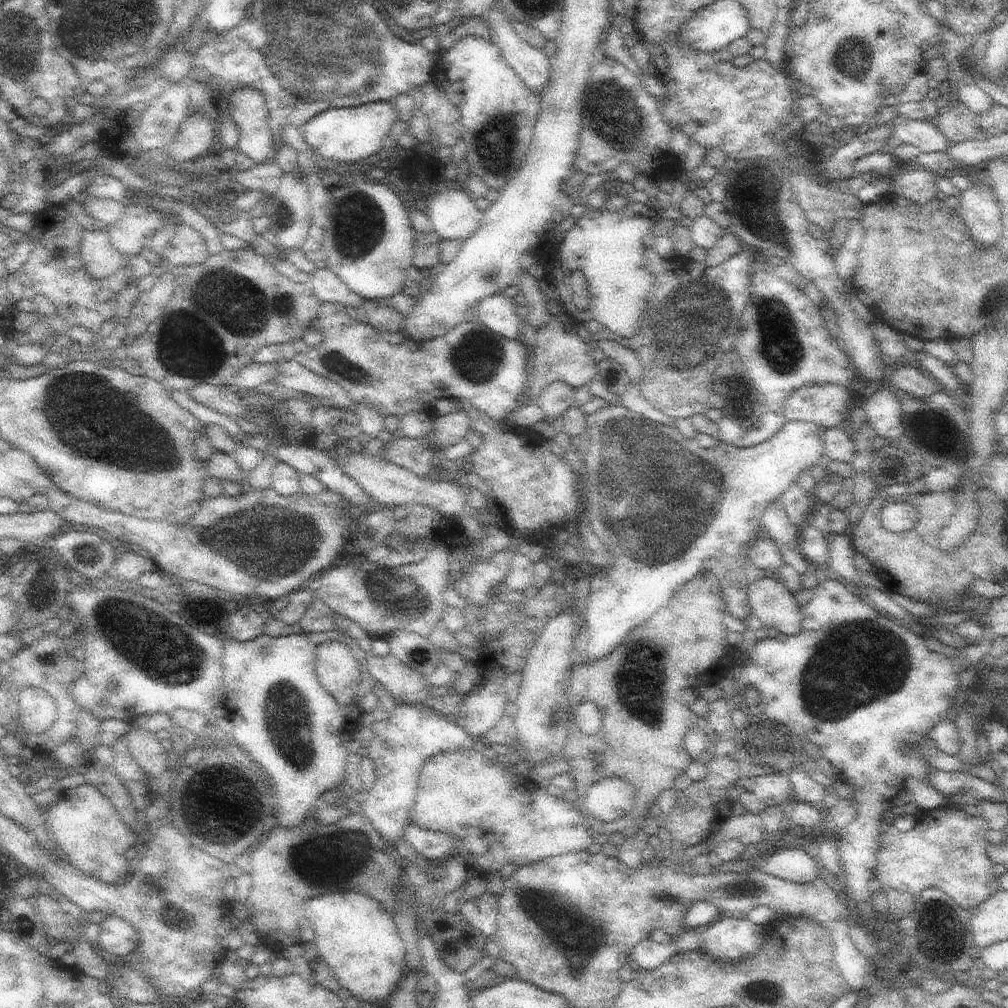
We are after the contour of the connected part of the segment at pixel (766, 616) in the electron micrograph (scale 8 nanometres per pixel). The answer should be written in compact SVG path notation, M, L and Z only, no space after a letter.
M764 577L749 584L748 594L753 614L759 617L765 627L775 628L788 636L802 632L802 605L798 604L783 583Z

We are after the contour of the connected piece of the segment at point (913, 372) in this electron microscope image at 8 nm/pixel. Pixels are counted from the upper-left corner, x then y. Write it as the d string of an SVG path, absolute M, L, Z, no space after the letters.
M904 362L900 368L890 371L890 380L894 386L904 389L919 399L929 399L941 389L941 385L933 376L926 376L916 366Z

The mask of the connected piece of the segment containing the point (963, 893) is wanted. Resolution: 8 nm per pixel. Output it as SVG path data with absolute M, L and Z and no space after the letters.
M948 804L934 811L922 811L916 826L909 831L900 831L893 824L882 833L881 843L877 852L877 869L875 878L880 882L881 891L887 894L890 919L898 922L907 917L916 906L920 895L930 887L940 889L955 900L962 908L971 911L992 894L1000 890L999 878L994 875L993 860L988 856L988 830L991 829L988 821L982 817L975 817L956 810Z

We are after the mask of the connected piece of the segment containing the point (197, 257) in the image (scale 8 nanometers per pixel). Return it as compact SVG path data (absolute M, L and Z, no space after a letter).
M179 223L176 234L164 248L162 256L167 264L176 267L199 265L210 255L207 243L199 231Z

